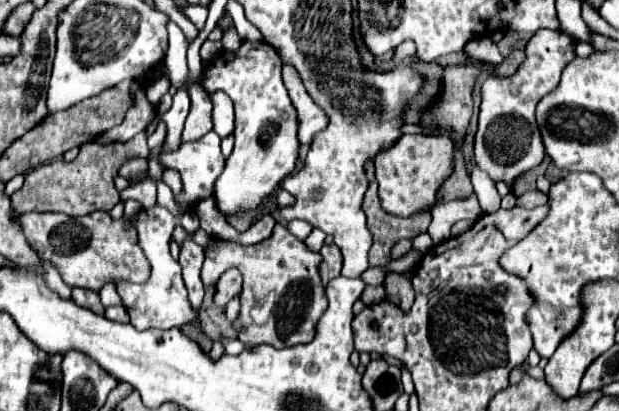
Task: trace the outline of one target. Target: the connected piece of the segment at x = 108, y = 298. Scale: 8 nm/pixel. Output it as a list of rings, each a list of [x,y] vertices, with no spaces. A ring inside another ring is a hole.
[[[108,283],[104,285],[104,289],[100,291],[100,299],[102,299],[102,305],[104,307],[114,307],[114,305],[122,305],[122,299],[116,291],[116,285],[114,283]]]

